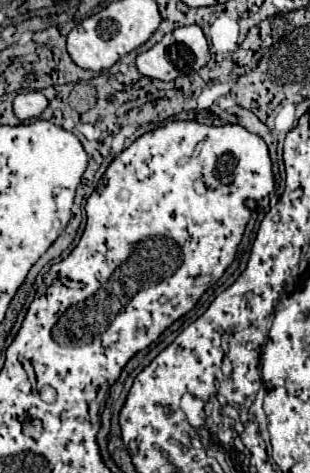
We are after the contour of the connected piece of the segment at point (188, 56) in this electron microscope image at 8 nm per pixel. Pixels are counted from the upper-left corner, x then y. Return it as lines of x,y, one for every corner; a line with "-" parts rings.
187,25
179,27
171,33
167,33
157,45
153,45
149,51
143,51
137,55
137,69
141,75
149,79
161,79
161,81
173,81
181,75
189,75
193,71
199,71
209,61
209,45
199,25

